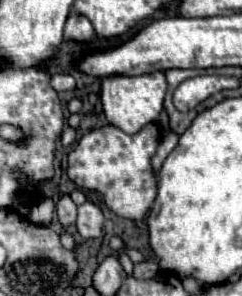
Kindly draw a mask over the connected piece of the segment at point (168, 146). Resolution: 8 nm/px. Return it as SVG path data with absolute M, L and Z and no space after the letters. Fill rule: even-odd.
M167 132L167 134L163 136L163 140L161 140L161 144L159 144L159 150L157 150L155 158L153 158L153 168L155 168L155 172L159 172L163 160L165 160L167 154L175 148L177 140L179 140L179 136L177 136L177 134L171 134L171 132Z

